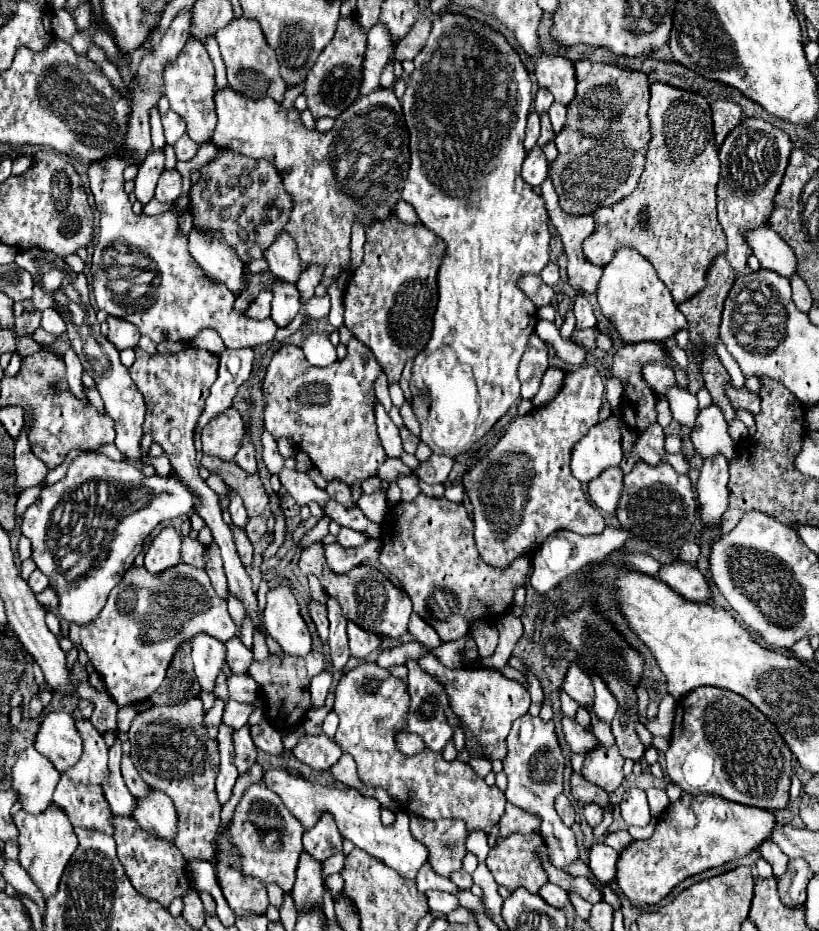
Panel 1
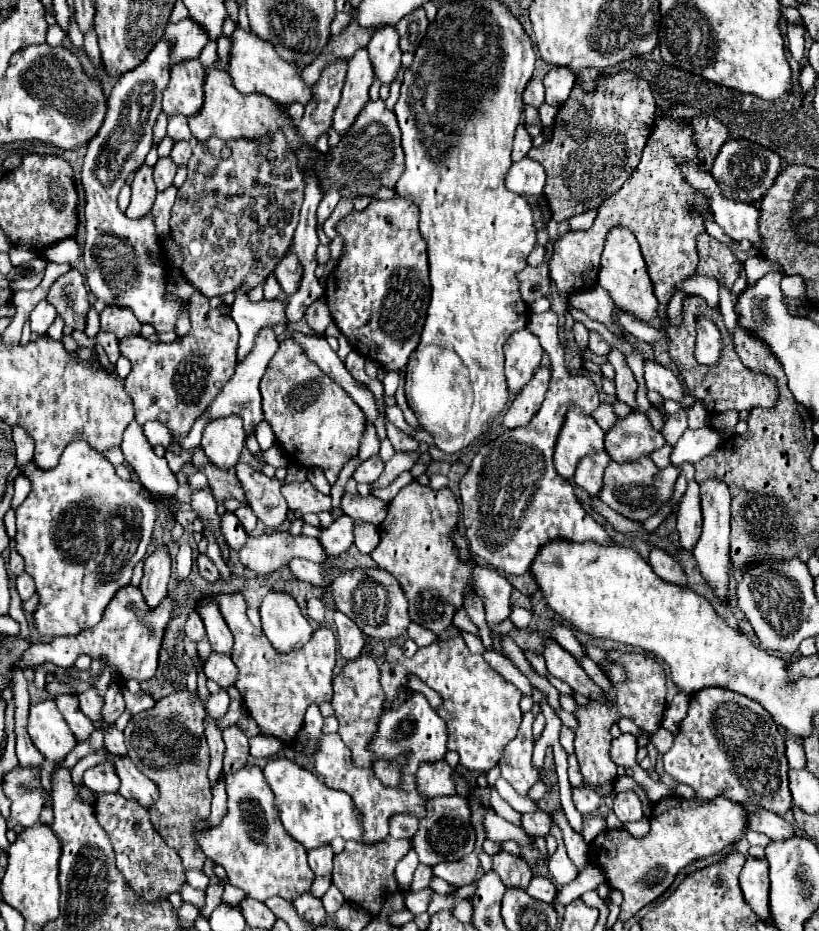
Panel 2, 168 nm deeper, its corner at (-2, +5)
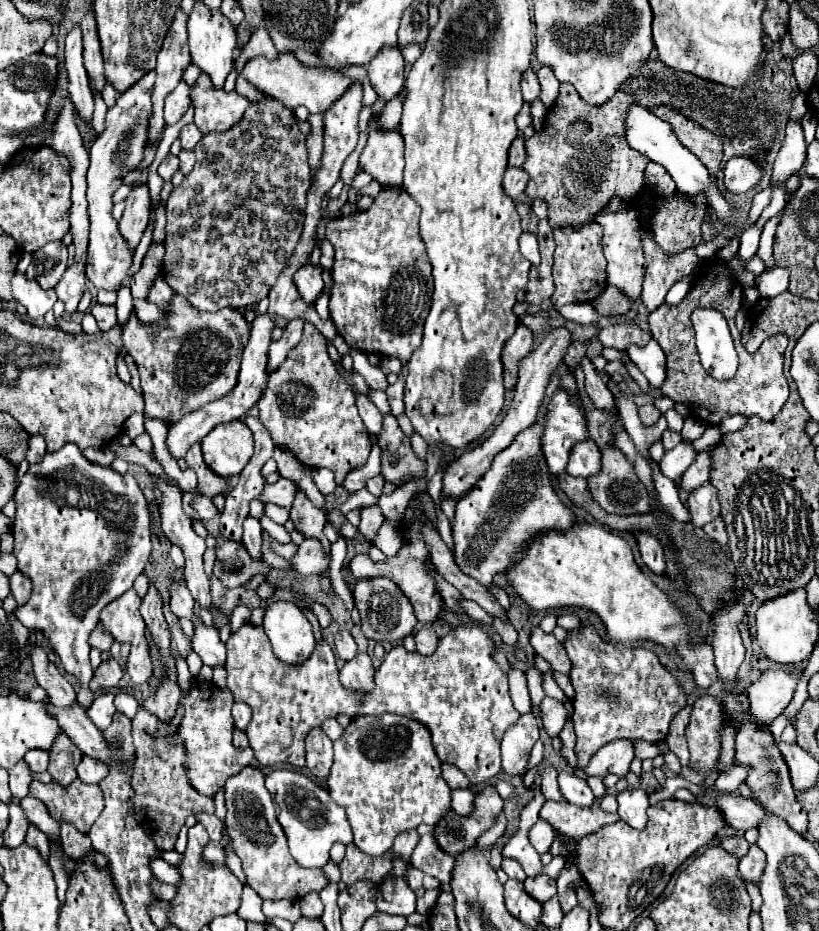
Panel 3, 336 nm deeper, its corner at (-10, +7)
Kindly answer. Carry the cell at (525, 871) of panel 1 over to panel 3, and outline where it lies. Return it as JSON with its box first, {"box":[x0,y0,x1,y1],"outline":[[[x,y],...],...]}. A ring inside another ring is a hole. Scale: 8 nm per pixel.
{"box":[502,858,526,880],"outline":[[[504,858],[502,860],[502,870],[508,874],[508,878],[514,878],[514,880],[526,880],[526,874],[524,874],[524,870],[522,870],[522,866],[516,862],[516,860],[512,860],[512,858]]]}

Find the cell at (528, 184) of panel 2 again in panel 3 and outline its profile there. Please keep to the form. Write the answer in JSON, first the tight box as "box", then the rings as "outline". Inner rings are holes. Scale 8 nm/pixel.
{"box":[502,168,528,198],"outline":[[[506,168],[502,188],[508,196],[518,198],[518,194],[524,194],[526,184],[528,184],[528,174],[522,168]]]}

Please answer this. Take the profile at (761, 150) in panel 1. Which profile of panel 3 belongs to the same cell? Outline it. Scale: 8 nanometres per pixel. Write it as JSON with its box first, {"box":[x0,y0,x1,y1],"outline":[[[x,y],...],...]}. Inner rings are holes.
{"box":[724,156,762,194],"outline":[[[734,156],[724,166],[724,188],[732,194],[744,194],[752,190],[762,178],[762,168],[744,156]]]}

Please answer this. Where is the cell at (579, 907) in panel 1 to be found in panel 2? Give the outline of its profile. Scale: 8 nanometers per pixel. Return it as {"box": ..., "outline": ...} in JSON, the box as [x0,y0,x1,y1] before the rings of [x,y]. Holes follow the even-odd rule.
{"box":[552,812,588,870],"outline":[[[554,812],[552,814],[554,820],[558,822],[558,826],[562,828],[562,834],[564,834],[564,844],[566,844],[566,850],[568,850],[568,858],[574,862],[574,866],[578,870],[584,870],[588,866],[588,858],[586,858],[586,850],[588,850],[588,844],[582,840],[580,834],[576,834],[572,830],[572,826],[568,824],[566,816],[562,812]]]}

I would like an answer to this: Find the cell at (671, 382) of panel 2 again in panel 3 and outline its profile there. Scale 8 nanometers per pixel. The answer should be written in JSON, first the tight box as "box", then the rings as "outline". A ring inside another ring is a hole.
{"box":[626,340,666,388],"outline":[[[650,340],[646,346],[634,346],[626,350],[630,356],[630,362],[648,378],[648,382],[656,388],[662,386],[666,380],[666,356],[656,340]]]}

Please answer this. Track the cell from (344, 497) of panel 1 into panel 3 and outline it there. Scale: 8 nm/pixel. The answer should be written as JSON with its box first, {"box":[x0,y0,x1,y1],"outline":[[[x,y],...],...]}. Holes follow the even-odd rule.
{"box":[358,506,384,544],"outline":[[[366,506],[366,508],[362,508],[362,522],[360,522],[358,530],[360,530],[360,534],[364,536],[366,542],[372,544],[372,540],[376,538],[378,528],[380,528],[382,522],[384,522],[384,516],[380,514],[378,506]]]}

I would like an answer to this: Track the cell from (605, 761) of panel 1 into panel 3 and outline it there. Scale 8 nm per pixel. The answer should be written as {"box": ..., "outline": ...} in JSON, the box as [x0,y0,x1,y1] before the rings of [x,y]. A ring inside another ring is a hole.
{"box":[564,622,688,768],"outline":[[[580,622],[578,628],[568,630],[568,638],[564,640],[564,648],[568,652],[568,658],[572,662],[570,680],[576,690],[572,698],[574,714],[574,732],[576,732],[576,756],[578,756],[578,768],[584,768],[590,760],[590,756],[608,744],[610,740],[658,740],[664,742],[670,730],[672,718],[688,706],[684,688],[678,684],[678,680],[660,664],[658,656],[646,648],[618,648],[608,642],[604,642],[594,626],[590,622]]]}

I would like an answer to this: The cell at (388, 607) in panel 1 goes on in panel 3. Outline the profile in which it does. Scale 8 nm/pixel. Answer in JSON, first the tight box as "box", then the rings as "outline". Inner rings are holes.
{"box":[354,578,416,644],"outline":[[[370,578],[370,580],[358,580],[354,590],[356,608],[360,612],[362,632],[368,640],[374,640],[378,644],[394,644],[404,640],[408,634],[412,634],[416,626],[414,608],[408,602],[408,598],[398,590],[396,584],[392,584],[388,578]]]}

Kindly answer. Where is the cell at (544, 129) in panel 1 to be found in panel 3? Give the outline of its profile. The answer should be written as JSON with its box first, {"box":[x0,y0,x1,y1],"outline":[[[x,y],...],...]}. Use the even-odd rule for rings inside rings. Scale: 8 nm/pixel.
{"box":[516,104,534,138],"outline":[[[524,104],[522,110],[518,112],[518,116],[516,116],[516,126],[518,126],[518,130],[520,130],[520,134],[522,134],[524,138],[528,138],[530,134],[534,134],[534,128],[532,128],[532,122],[530,122],[530,106],[528,106],[528,104]]]}

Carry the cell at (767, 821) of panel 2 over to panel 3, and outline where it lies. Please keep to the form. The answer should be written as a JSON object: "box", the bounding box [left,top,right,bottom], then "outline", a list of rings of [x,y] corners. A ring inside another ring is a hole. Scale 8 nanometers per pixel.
{"box":[714,794,766,830],"outline":[[[718,794],[714,798],[716,808],[722,812],[726,824],[736,830],[756,828],[756,824],[766,816],[758,802],[744,800],[738,794]]]}

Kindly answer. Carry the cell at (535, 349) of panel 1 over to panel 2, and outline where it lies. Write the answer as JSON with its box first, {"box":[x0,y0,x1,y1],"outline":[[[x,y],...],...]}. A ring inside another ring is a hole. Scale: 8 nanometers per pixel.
{"box":[506,330,542,394],"outline":[[[518,330],[514,332],[506,346],[506,380],[510,394],[518,394],[526,382],[534,376],[536,368],[542,360],[542,346],[538,342],[536,334],[530,334],[530,330]]]}

